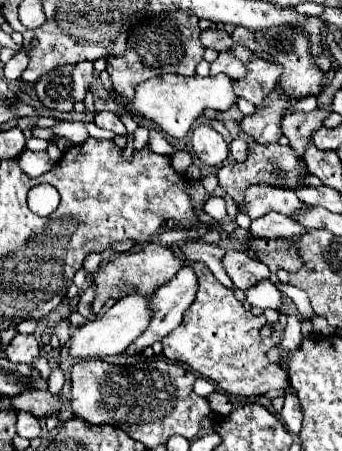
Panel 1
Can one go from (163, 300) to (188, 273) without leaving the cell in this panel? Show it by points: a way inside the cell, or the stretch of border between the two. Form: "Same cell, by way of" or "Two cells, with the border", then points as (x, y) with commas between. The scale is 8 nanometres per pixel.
Same cell, by way of (177, 288)

